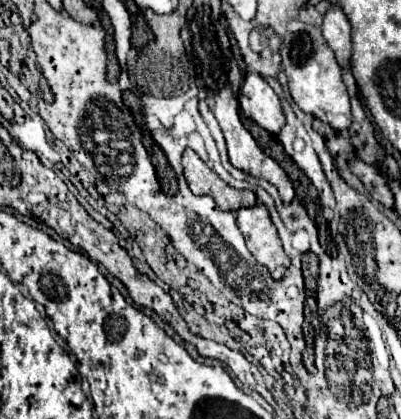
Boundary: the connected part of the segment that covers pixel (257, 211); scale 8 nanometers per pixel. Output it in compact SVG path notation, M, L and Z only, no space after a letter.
M255 205L239 209L237 225L245 235L247 249L253 253L257 263L265 265L275 281L283 277L289 269L289 257L283 253L281 239L275 231L275 225L265 209L265 205Z

